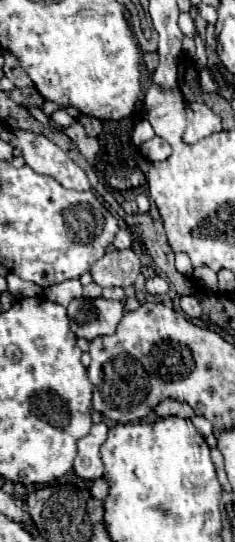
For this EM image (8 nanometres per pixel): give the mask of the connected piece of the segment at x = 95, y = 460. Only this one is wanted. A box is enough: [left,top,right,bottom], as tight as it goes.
[74,424,106,480]

